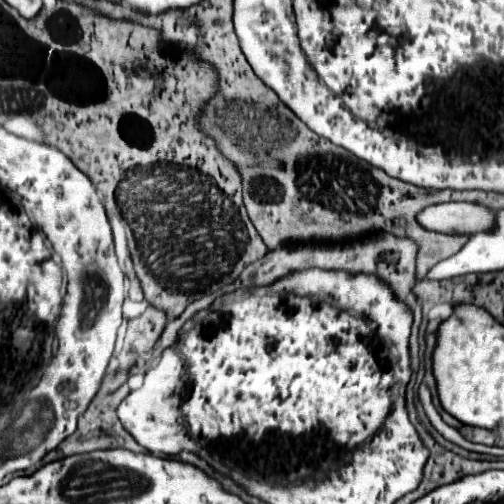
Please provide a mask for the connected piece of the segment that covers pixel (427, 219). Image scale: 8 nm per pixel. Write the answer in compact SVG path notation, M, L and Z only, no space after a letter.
M448 202L428 206L418 214L418 222L426 230L442 234L476 234L490 232L496 224L496 214L490 208L474 202Z

